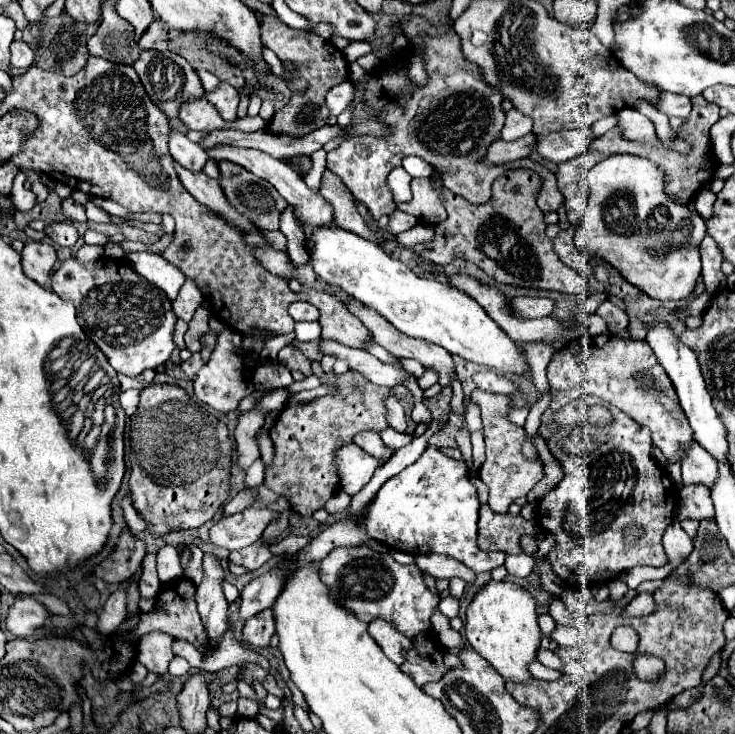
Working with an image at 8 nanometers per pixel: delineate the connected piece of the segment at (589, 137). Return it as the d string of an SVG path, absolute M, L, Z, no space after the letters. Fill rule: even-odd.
M564 129L564 131L554 131L538 137L540 141L536 141L536 151L554 163L568 161L584 153L594 141L594 135L590 129L572 129L572 131Z

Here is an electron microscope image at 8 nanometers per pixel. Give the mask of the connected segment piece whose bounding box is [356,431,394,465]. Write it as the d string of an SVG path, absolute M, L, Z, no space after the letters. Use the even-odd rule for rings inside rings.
M364 431L364 433L358 433L356 435L356 445L360 449L364 449L368 455L376 457L382 465L394 455L394 449L388 449L380 437L380 433L374 433L374 431Z

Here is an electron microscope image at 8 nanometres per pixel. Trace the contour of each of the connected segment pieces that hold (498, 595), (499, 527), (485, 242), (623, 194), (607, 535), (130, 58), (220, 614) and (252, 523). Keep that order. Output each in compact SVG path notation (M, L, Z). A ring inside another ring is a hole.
M490 581L470 601L466 609L466 637L468 643L480 653L504 681L528 681L528 663L536 657L542 631L536 623L536 601L532 593L512 581Z
M484 503L478 519L478 547L482 551L516 555L522 553L520 537L524 533L536 533L536 529L536 521L526 521L520 515L498 515Z
M514 169L508 171L506 175L498 177L492 185L492 197L484 205L472 205L464 201L464 197L450 193L444 189L444 205L448 211L448 219L444 223L436 225L436 239L430 243L416 245L414 251L430 263L446 265L456 257L474 261L486 275L496 279L496 283L506 283L514 287L526 287L526 289L546 289L546 291L560 291L560 293L570 293L570 295L580 295L586 291L586 279L564 265L560 257L552 249L552 239L544 233L546 223L544 223L544 213L538 209L534 197L536 191L540 189L540 177L534 171L528 169Z
M614 155L588 171L588 205L586 215L576 233L576 245L582 253L600 257L620 271L620 275L642 289L646 295L660 299L662 303L684 303L692 297L696 281L700 277L698 245L706 235L706 223L696 211L688 211L686 205L678 205L664 195L664 173L648 159L632 155Z
M612 407L614 425L610 433L610 441L598 445L588 457L578 457L572 453L566 453L558 443L548 443L550 453L560 461L564 469L564 479L558 483L556 489L552 489L540 503L538 503L538 523L556 535L558 545L548 553L548 559L552 563L552 569L558 577L564 581L570 581L570 575L584 577L586 581L608 581L616 579L622 571L632 569L636 565L652 565L662 567L668 563L668 557L662 549L662 533L664 529L674 521L674 509L676 509L676 489L664 481L662 469L656 465L656 461L650 455L650 431L644 429L638 421L624 415L616 407ZM628 523L640 523L646 531L646 535L634 545L622 545L622 527Z
M112 5L102 7L102 23L88 41L88 51L90 55L124 65L132 65L140 55L136 37L124 37L124 19L114 11Z
M204 555L204 579L196 587L196 609L200 613L204 631L208 635L206 643L198 649L202 657L210 657L218 651L218 645L222 641L222 635L228 629L228 617L226 617L226 597L222 593L222 579L224 571L218 565L218 561L212 555Z
M254 507L244 509L242 513L232 517L222 517L210 529L210 543L224 547L228 551L248 547L262 537L266 525L274 517L278 517L278 513Z

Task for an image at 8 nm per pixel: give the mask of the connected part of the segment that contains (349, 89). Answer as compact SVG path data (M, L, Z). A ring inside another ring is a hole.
M344 79L340 85L334 85L326 93L326 105L328 105L332 115L340 115L348 107L352 97L354 97L354 87L352 87L352 83L348 79Z

